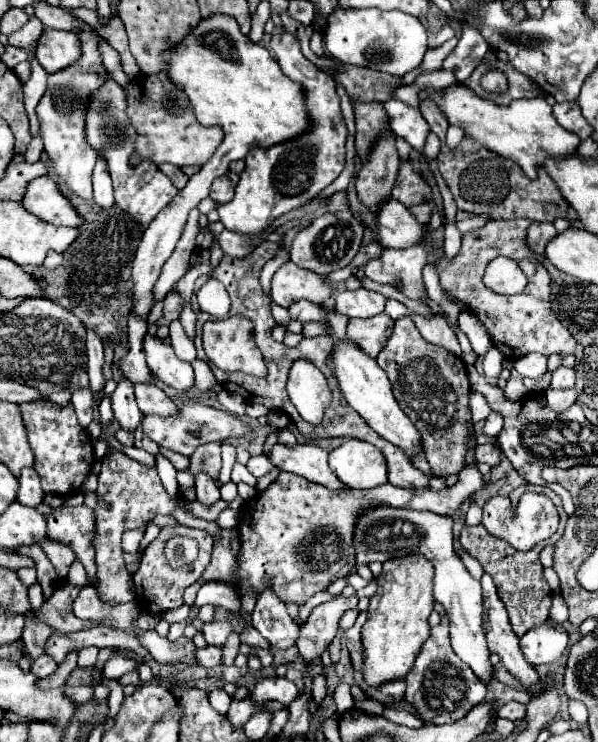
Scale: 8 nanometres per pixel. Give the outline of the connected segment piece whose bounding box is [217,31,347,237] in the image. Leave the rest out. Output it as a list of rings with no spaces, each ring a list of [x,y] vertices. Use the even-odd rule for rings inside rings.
[[[287,31],[273,35],[271,51],[279,61],[283,73],[305,87],[309,95],[307,107],[315,129],[311,129],[303,137],[295,137],[289,143],[273,145],[269,149],[253,149],[253,153],[245,157],[245,169],[237,183],[235,197],[229,203],[221,205],[217,211],[219,221],[225,225],[225,229],[249,237],[263,233],[263,229],[267,229],[277,217],[291,211],[293,207],[297,209],[307,199],[315,197],[323,187],[333,183],[345,167],[347,127],[341,115],[333,77],[323,73],[309,59],[305,59],[299,41]]]

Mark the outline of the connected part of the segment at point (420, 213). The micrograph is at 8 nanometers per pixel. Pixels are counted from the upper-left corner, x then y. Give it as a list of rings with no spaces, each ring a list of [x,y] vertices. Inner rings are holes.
[[[425,203],[425,205],[415,205],[413,209],[409,209],[415,217],[417,217],[417,221],[421,221],[423,225],[427,225],[429,221],[431,221],[431,211],[433,211],[433,207],[429,205],[429,203]]]

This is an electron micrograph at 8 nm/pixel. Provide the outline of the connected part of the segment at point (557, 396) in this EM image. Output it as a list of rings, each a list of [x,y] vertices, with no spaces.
[[[573,387],[571,389],[547,389],[545,399],[553,411],[561,413],[569,409],[569,405],[573,405],[573,401],[577,399],[577,391]]]

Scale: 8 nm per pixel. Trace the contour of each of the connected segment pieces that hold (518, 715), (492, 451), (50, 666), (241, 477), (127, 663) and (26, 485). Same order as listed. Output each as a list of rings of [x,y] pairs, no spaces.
[[[511,701],[511,703],[505,703],[503,707],[499,707],[497,713],[499,713],[499,717],[505,717],[509,721],[525,719],[525,705],[517,703],[517,701]]]
[[[477,445],[477,461],[495,467],[501,463],[501,449],[495,445]]]
[[[41,655],[37,661],[33,661],[31,665],[31,673],[35,677],[49,677],[49,673],[53,673],[53,669],[57,669],[57,663],[49,657],[49,655]]]
[[[235,463],[235,465],[233,465],[231,481],[233,481],[233,483],[243,481],[243,483],[247,483],[247,485],[251,485],[251,487],[255,487],[255,483],[257,483],[257,479],[255,479],[255,477],[247,471],[247,467],[245,467],[245,465],[241,465],[241,463]]]
[[[115,653],[115,655],[107,661],[107,665],[105,665],[105,669],[103,669],[103,677],[107,677],[107,679],[119,679],[119,677],[125,675],[127,671],[133,671],[135,665],[137,665],[135,661],[125,659],[125,657],[121,657],[119,653]]]
[[[23,469],[21,477],[19,477],[19,495],[17,501],[21,505],[27,507],[37,507],[43,503],[43,489],[41,489],[41,481],[37,477],[35,469]]]

